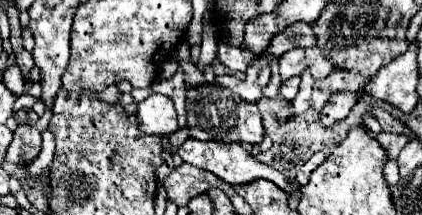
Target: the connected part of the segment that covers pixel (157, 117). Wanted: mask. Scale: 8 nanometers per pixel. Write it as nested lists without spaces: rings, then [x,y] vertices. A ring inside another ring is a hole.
[[[152,93],[138,103],[138,127],[148,135],[170,135],[178,131],[178,113],[174,101],[166,95]]]

